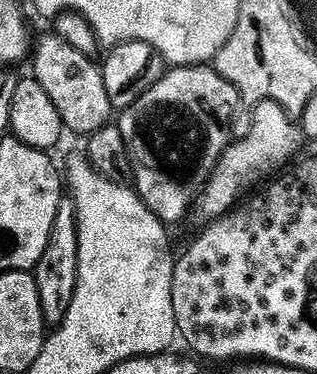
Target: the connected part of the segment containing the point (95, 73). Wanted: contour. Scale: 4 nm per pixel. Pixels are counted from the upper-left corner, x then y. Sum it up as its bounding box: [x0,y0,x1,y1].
[33,34,113,136]

